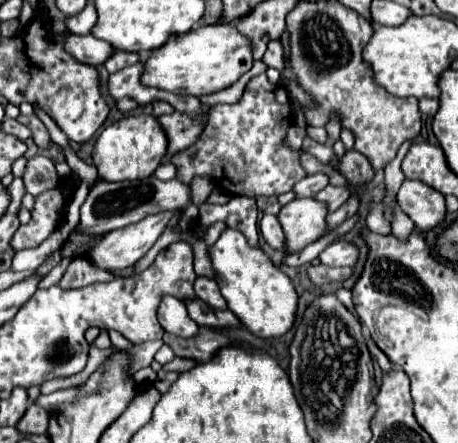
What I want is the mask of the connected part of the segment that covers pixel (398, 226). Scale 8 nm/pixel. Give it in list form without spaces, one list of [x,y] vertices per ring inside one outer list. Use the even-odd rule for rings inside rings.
[[[396,208],[396,218],[394,218],[394,222],[392,222],[392,234],[394,234],[398,240],[408,240],[408,236],[412,234],[412,230],[414,230],[412,220],[410,220],[408,216],[404,216],[404,214],[400,212],[400,208]]]

